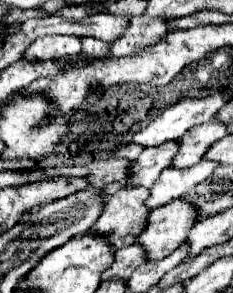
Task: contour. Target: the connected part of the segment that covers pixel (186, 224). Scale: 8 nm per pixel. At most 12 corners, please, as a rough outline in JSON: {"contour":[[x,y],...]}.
{"contour":[[186,198],[150,210],[138,238],[150,260],[174,252],[198,220]]}

